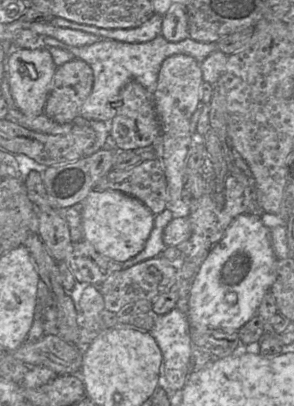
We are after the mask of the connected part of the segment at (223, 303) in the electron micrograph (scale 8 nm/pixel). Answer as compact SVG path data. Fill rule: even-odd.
M251 214L238 215L218 243L208 252L197 271L189 293L187 318L192 328L212 328L227 333L237 332L257 312L264 295L276 277L277 258L269 229L261 218Z

